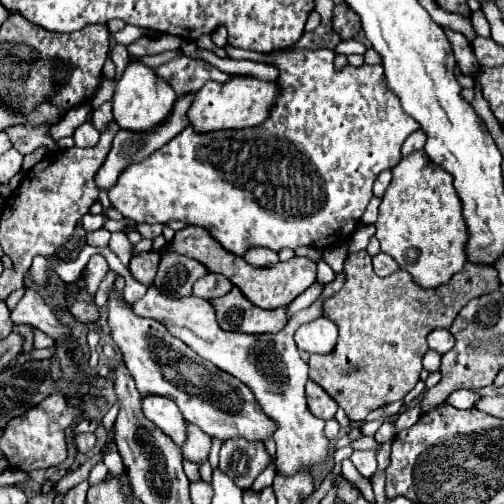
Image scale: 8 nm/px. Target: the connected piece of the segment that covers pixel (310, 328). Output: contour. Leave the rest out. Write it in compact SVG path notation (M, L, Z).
M317 318L309 324L303 324L295 332L297 348L307 354L327 354L337 344L337 326L329 318Z

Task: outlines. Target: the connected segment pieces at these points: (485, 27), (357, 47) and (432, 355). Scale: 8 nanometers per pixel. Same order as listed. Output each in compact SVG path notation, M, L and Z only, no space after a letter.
M477 10L477 12L473 12L471 14L471 24L473 24L473 30L479 34L479 36L489 36L489 22L487 22L487 18L483 16L483 12L481 10Z
M343 40L335 48L337 54L345 54L345 56L347 54L365 54L365 50L367 50L367 46L361 42L357 42L357 40Z
M427 350L425 358L423 358L423 368L429 372L435 372L435 370L439 370L439 362L441 362L441 356L433 350Z

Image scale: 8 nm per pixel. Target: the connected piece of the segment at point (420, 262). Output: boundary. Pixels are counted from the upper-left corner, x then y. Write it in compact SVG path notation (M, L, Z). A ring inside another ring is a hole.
M423 150L404 157L393 168L393 180L383 194L375 226L381 252L393 256L399 268L407 270L419 286L445 284L467 260L467 254L463 254L467 226L463 226L461 202L455 194L453 178L443 168L433 168Z

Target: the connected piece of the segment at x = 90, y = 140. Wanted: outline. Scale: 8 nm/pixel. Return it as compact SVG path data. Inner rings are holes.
M87 120L79 128L75 128L73 140L75 140L75 146L81 146L81 148L95 146L99 142L99 130L93 126L91 120Z

